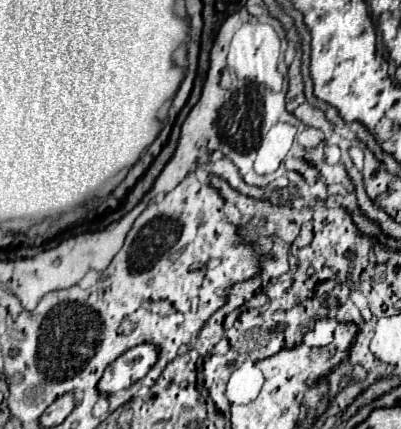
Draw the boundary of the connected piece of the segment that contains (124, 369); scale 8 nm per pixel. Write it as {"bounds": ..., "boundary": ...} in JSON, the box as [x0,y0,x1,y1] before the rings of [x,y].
{"bounds":[100,342,158,394],"boundary":[[[150,342],[138,344],[132,350],[126,350],[104,372],[104,378],[100,380],[100,392],[114,394],[124,388],[130,388],[150,372],[156,360],[158,360],[158,346]]]}

